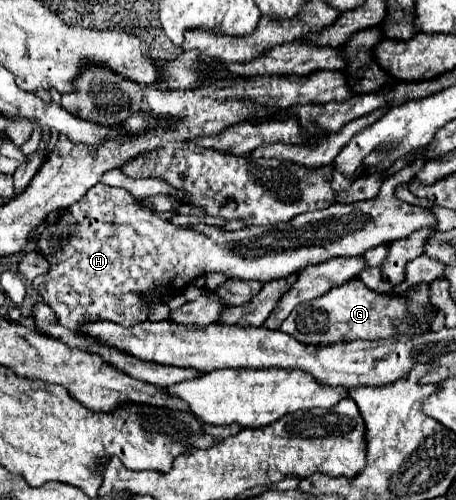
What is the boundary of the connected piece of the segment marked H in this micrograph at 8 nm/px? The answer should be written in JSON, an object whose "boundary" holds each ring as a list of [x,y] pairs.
{"boundary":[[[417,159],[415,165],[409,165],[391,175],[375,199],[349,205],[333,203],[327,209],[297,215],[293,221],[287,221],[285,225],[253,225],[241,231],[227,231],[205,223],[199,223],[199,227],[179,227],[173,225],[169,219],[161,219],[155,209],[141,205],[141,201],[133,197],[127,189],[97,183],[93,185],[93,189],[85,193],[85,197],[81,197],[81,201],[69,205],[65,213],[59,213],[55,221],[49,223],[45,231],[37,237],[37,251],[47,259],[49,271],[33,279],[31,287],[53,309],[57,321],[71,331],[81,331],[85,325],[101,319],[129,327],[147,321],[149,305],[153,301],[169,301],[171,297],[181,295],[187,285],[191,285],[197,277],[207,273],[223,273],[227,277],[257,279],[261,283],[267,283],[301,271],[307,265],[323,263],[333,257],[355,257],[357,253],[365,253],[367,249],[373,249],[381,243],[391,243],[395,239],[409,237],[411,233],[423,227],[433,231],[437,229],[437,219],[431,211],[403,203],[393,195],[399,183],[411,181],[415,177],[415,173],[421,169],[421,163],[423,161]]]}

